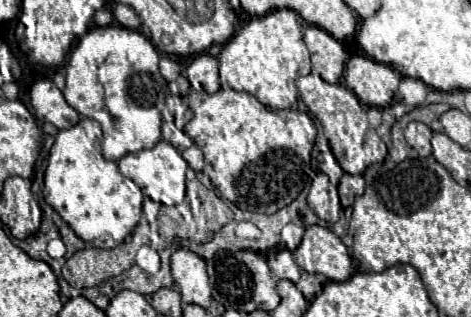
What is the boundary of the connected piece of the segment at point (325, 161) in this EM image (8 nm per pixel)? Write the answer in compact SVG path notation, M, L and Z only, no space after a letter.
M330 147L330 151L317 154L317 170L327 174L331 182L331 186L337 186L344 171L339 168L339 163L333 155Z

